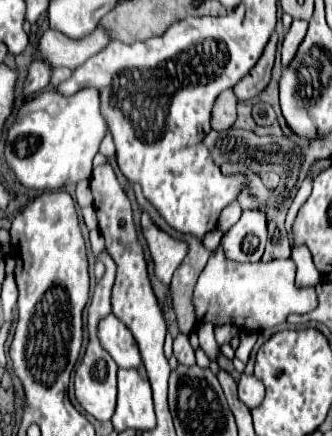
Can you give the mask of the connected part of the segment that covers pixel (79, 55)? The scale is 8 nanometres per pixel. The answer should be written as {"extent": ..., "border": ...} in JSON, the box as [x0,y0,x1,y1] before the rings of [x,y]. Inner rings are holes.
{"extent":[37,27,109,69],"border":[[[97,27],[91,35],[79,39],[79,41],[67,39],[59,31],[47,29],[39,39],[37,57],[51,67],[75,69],[75,67],[83,65],[89,57],[97,55],[107,43],[109,43],[107,33],[101,27]]]}

